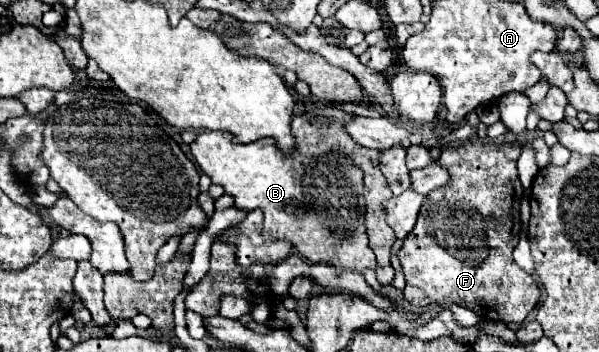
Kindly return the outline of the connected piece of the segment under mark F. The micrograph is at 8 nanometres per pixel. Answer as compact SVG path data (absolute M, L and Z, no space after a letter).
M470 140L464 142L460 146L454 148L446 148L440 154L440 164L446 166L450 170L450 184L444 188L438 188L434 192L428 194L428 200L422 204L422 210L418 214L416 226L412 228L412 232L404 238L402 248L398 250L398 260L402 264L404 276L406 276L406 288L404 288L404 298L414 304L414 306L444 306L444 304L458 304L464 306L472 312L476 312L482 320L500 320L504 324L522 324L524 318L530 314L530 310L538 304L540 298L540 290L534 282L534 278L530 274L526 274L522 268L518 268L518 264L512 258L512 250L518 244L518 236L520 236L520 202L522 202L522 184L518 180L518 172L516 172L516 158L520 154L520 144L494 144L494 142L480 142L480 140Z

